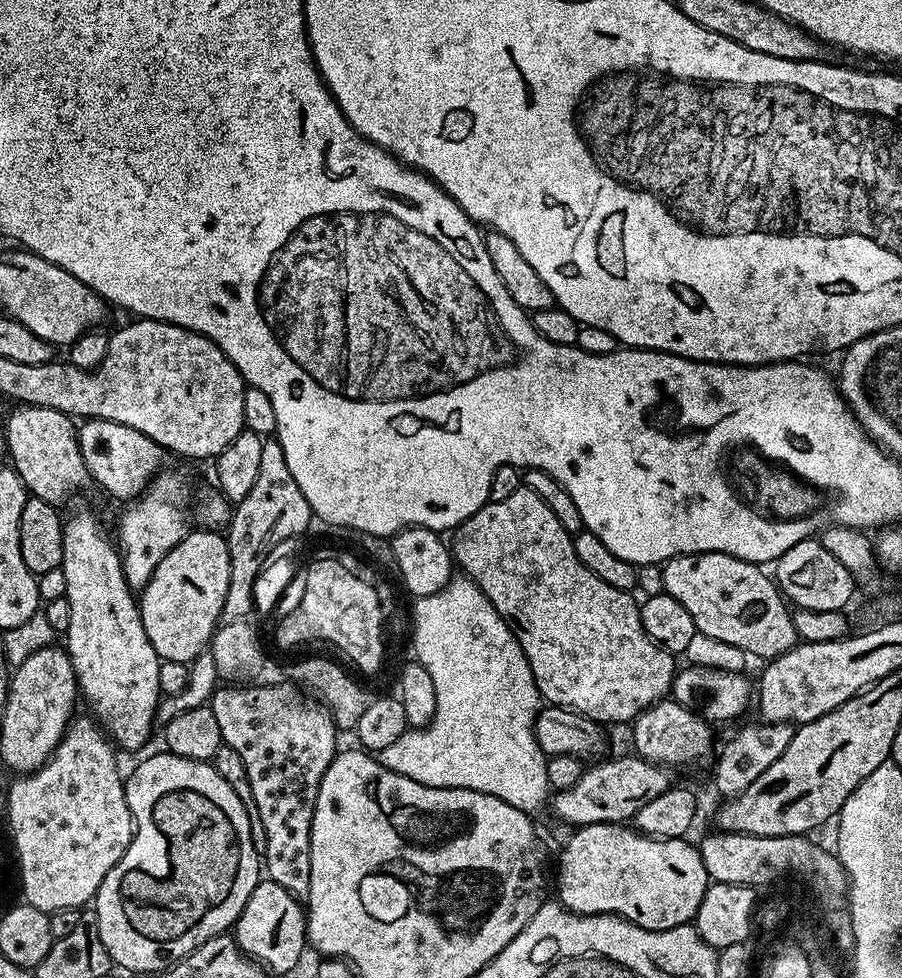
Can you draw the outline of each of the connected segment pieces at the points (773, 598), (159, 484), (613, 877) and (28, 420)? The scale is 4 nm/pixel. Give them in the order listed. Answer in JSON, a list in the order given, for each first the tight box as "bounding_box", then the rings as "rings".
[{"bounding_box":[662,552,798,662],"rings":[[[699,552],[675,556],[672,560],[664,561],[662,565],[664,590],[667,596],[682,602],[682,607],[694,618],[697,632],[709,635],[719,642],[729,643],[730,646],[740,647],[749,657],[757,656],[760,662],[767,662],[786,654],[798,642],[796,627],[792,621],[793,609],[783,592],[780,591],[775,579],[768,576],[763,567],[751,564],[742,558],[734,558],[721,552]]]},{"bounding_box":[118,470,190,590],"rings":[[[164,470],[153,476],[147,488],[135,500],[123,505],[118,551],[122,557],[124,577],[128,587],[133,590],[142,590],[148,585],[158,562],[170,550],[174,550],[174,546],[178,546],[178,542],[182,542],[182,538],[190,531],[188,484],[182,473],[168,471]]]},{"bounding_box":[556,824,710,932],"rings":[[[585,824],[577,827],[573,832],[576,833],[569,838],[568,845],[565,846],[564,853],[560,856],[560,873],[556,876],[556,888],[560,891],[559,903],[563,904],[568,911],[576,912],[580,916],[595,916],[597,914],[621,916],[623,920],[629,920],[631,924],[637,924],[646,930],[654,930],[655,932],[670,930],[674,926],[682,926],[695,921],[696,911],[710,883],[706,866],[703,865],[703,860],[700,857],[699,847],[695,843],[687,844],[689,841],[684,838],[674,840],[653,838],[637,832],[635,827],[625,826],[624,824]]]},{"bounding_box":[3,405,90,505],"rings":[[[38,405],[16,406],[8,416],[8,425],[3,425],[6,434],[11,467],[20,475],[29,493],[46,502],[59,505],[60,500],[75,494],[79,488],[90,484],[86,462],[82,458],[80,438],[73,417],[65,412],[50,410]]]}]

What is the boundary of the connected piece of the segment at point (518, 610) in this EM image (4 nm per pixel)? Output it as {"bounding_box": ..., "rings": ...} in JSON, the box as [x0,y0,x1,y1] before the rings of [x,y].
{"bounding_box":[450,486,678,726],"rings":[[[517,486],[509,496],[504,496],[501,500],[496,499],[489,499],[488,503],[483,504],[477,512],[470,514],[470,518],[466,518],[466,522],[462,522],[455,528],[451,533],[450,551],[459,571],[461,568],[464,571],[461,573],[480,587],[482,594],[486,594],[486,598],[494,606],[494,610],[498,610],[498,614],[504,619],[506,626],[510,626],[518,646],[522,646],[522,654],[526,654],[526,662],[530,662],[530,670],[534,674],[534,682],[538,686],[541,697],[549,705],[581,712],[582,715],[588,716],[601,726],[624,723],[627,725],[635,720],[641,712],[645,712],[651,704],[657,704],[659,700],[665,699],[672,691],[672,680],[678,671],[677,657],[664,648],[659,648],[648,637],[642,626],[640,604],[638,600],[635,600],[635,595],[632,592],[623,592],[610,586],[610,582],[602,582],[602,578],[598,578],[598,574],[594,574],[590,570],[586,570],[586,566],[582,566],[576,553],[573,533],[566,531],[562,522],[558,522],[558,518],[554,518],[550,506],[546,506],[546,502],[542,502],[542,498],[538,498],[538,494],[534,494],[534,490]]]}

